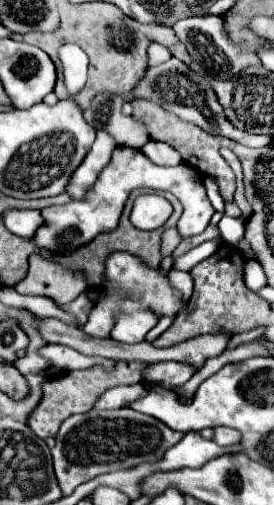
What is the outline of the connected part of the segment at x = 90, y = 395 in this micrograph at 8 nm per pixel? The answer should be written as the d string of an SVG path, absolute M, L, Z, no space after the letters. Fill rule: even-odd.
M118 361L118 365L112 371L104 371L102 367L92 367L92 369L80 369L80 371L70 371L70 373L62 373L58 377L50 377L44 383L44 397L42 403L38 405L38 409L32 413L30 417L30 427L32 431L40 437L56 437L60 425L64 419L68 419L74 413L86 413L94 407L94 401L98 401L98 397L110 389L110 387L118 387L118 385L134 385L142 381L142 371L144 371L146 363L138 363L138 361Z

